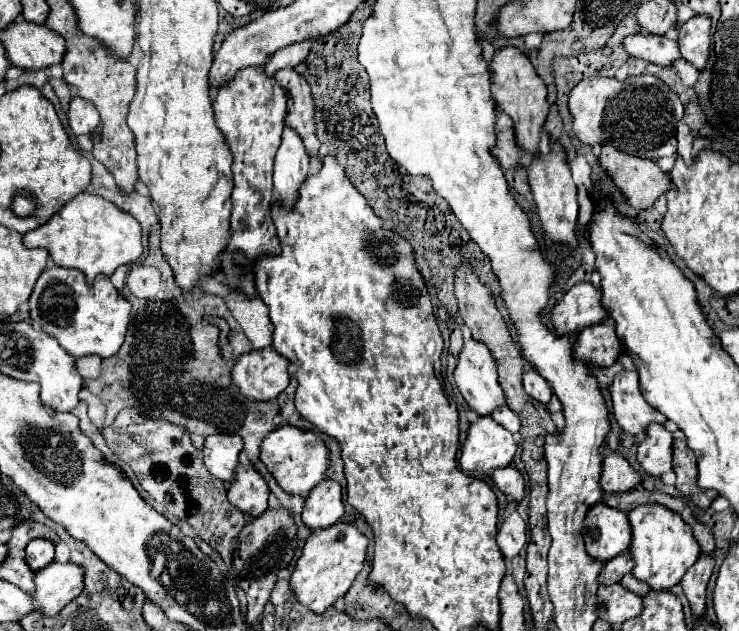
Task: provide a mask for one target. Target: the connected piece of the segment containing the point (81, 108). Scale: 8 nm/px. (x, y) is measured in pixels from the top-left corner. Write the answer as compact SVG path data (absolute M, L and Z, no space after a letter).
M75 96L71 100L71 108L69 108L67 116L69 116L69 128L77 136L91 134L95 130L95 126L99 124L99 112L95 110L95 106L79 96Z

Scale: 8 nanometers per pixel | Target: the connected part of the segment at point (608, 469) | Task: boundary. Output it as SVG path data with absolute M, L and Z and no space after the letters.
M609 450L603 458L599 484L605 492L627 492L641 482L641 476L631 468L631 464L619 454Z

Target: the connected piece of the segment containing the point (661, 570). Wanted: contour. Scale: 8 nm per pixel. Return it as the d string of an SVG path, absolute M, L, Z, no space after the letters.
M643 504L643 508L633 508L631 512L627 512L627 518L631 524L629 556L635 562L631 574L637 580L647 582L653 590L667 590L673 584L679 584L685 570L697 560L701 552L685 520L677 512L671 512L661 504Z

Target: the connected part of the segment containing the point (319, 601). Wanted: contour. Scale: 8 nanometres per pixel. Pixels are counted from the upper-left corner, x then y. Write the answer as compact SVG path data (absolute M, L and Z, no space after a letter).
M337 522L335 526L329 526L325 530L313 532L303 546L301 558L295 562L293 574L291 574L291 590L299 604L311 608L313 612L325 612L335 600L343 598L349 586L353 584L355 576L361 572L365 554L367 554L369 540L351 524Z

